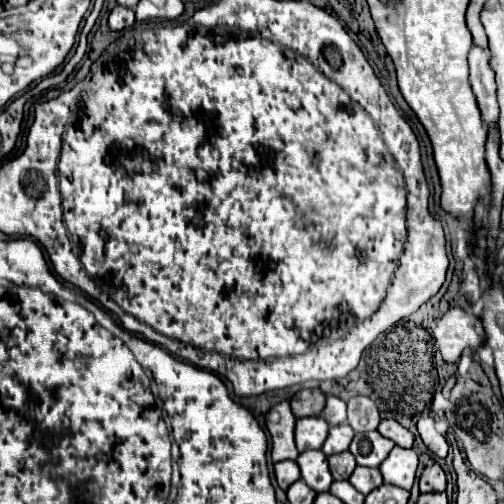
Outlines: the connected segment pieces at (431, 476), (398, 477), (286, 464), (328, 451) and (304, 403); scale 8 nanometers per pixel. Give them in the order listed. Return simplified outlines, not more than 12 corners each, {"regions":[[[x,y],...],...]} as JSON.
{"regions":[[[430,464],[420,476],[420,492],[444,492],[446,474]],[[394,446],[378,466],[386,484],[410,490],[418,456]],[[292,460],[274,464],[276,482],[288,490],[300,480],[300,468]],[[348,424],[328,430],[322,444],[326,456],[348,450],[354,430]],[[300,390],[290,406],[296,418],[320,416],[322,390]]]}

